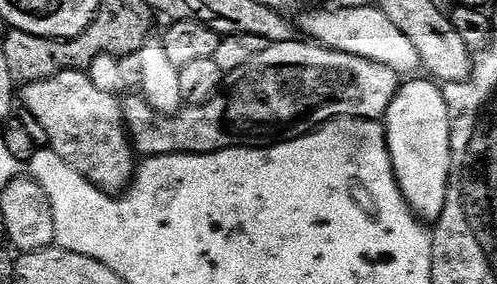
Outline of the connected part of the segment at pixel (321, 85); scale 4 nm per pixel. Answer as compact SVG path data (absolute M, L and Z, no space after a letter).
M305 39L274 41L267 47L267 51L263 51L263 55L239 67L239 71L228 74L224 78L221 92L205 105L185 105L178 113L157 113L144 95L124 98L125 127L129 131L129 140L134 150L142 158L162 157L172 153L218 153L238 147L264 147L276 145L279 141L294 141L337 117L381 121L402 84L398 73L383 63L326 49Z

